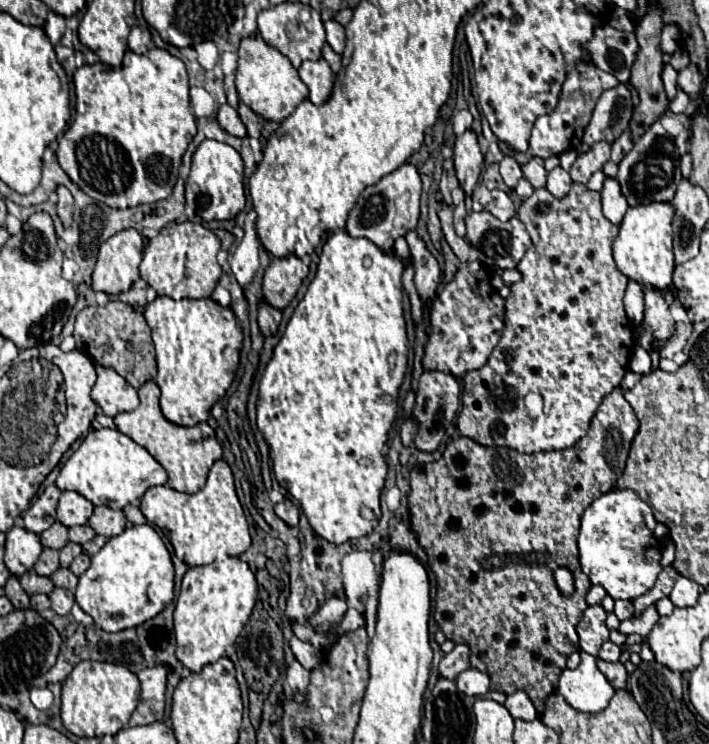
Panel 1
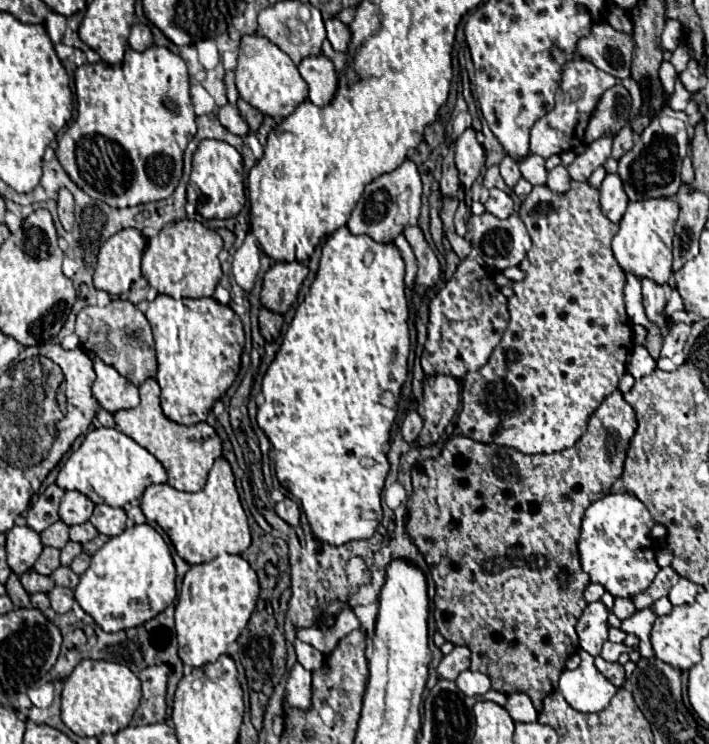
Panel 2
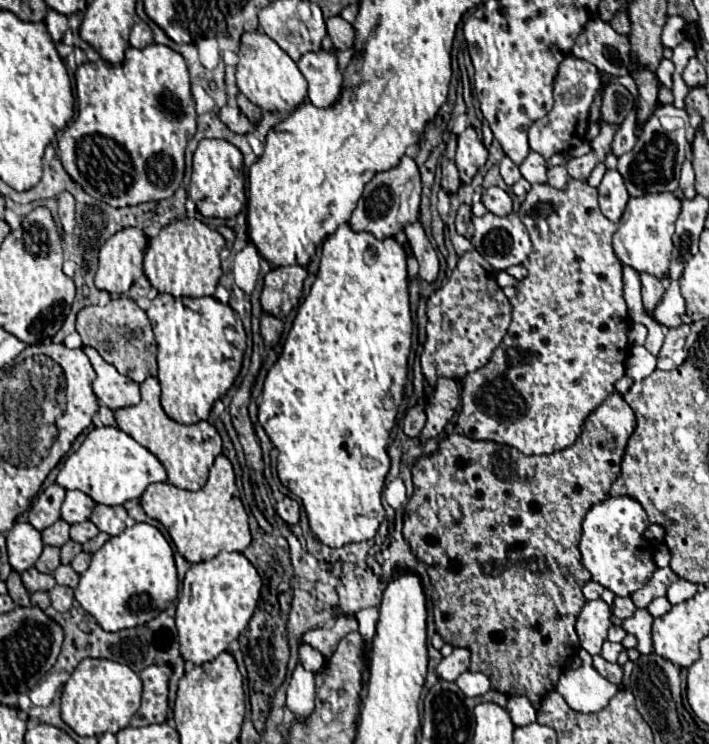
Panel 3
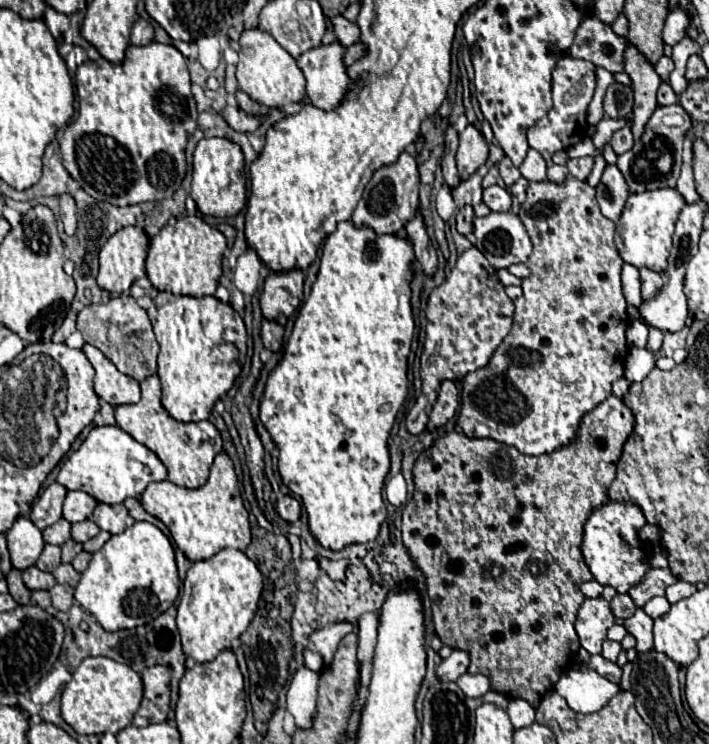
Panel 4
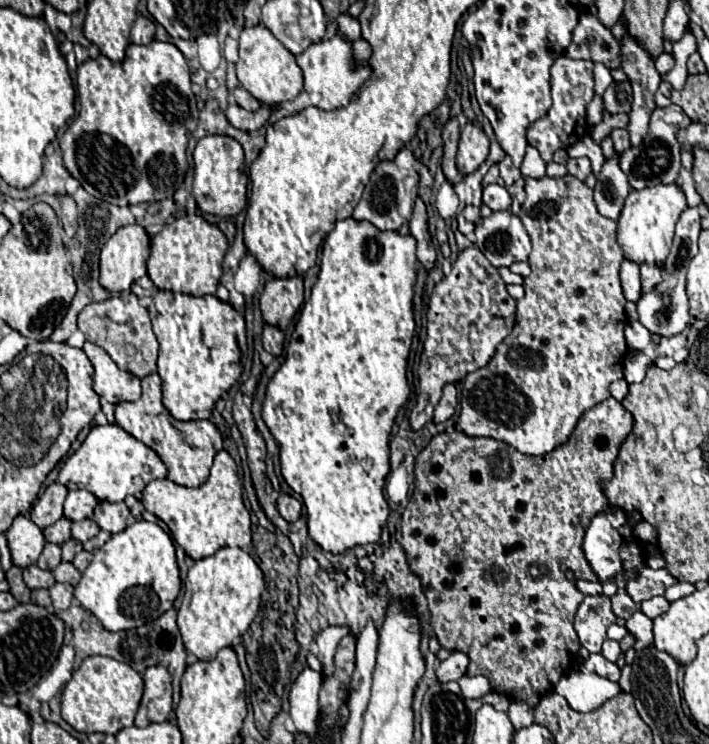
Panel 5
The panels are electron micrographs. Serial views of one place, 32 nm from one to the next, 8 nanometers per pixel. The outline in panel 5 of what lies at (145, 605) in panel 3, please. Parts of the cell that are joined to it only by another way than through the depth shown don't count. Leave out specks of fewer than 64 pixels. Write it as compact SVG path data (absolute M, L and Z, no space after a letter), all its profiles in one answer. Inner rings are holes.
M134 522L124 532L112 534L110 540L94 552L92 562L82 572L74 596L82 608L90 610L100 624L110 630L130 630L152 622L172 608L180 592L180 572L170 536L152 522Z

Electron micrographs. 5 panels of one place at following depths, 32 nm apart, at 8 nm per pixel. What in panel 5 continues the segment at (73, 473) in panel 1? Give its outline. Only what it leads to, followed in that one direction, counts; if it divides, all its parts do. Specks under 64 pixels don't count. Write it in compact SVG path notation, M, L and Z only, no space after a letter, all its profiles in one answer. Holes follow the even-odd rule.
M116 424L94 426L58 474L58 482L68 490L88 490L102 502L122 502L126 496L142 492L148 482L162 478L166 478L166 466L158 454Z

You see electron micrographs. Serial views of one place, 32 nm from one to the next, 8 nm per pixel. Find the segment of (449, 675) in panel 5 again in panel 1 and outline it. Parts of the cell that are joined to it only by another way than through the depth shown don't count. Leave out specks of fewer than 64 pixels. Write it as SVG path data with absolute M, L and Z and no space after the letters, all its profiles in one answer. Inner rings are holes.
M456 644L456 648L442 658L440 676L454 680L466 668L470 668L470 648L466 644Z

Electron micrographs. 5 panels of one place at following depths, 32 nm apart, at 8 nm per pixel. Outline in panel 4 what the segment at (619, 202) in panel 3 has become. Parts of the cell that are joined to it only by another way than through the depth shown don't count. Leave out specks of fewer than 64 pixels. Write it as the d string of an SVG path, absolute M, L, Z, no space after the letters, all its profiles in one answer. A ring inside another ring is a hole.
M606 166L596 190L598 190L596 200L602 214L610 218L612 222L618 222L622 214L622 206L626 204L626 198L630 196L622 172L616 166Z

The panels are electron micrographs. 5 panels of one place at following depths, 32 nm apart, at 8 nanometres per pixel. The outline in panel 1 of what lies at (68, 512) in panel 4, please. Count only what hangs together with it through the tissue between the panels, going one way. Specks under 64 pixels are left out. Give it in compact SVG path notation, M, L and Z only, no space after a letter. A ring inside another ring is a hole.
M62 492L58 510L56 510L56 522L62 522L66 528L82 526L88 522L94 506L78 492Z

